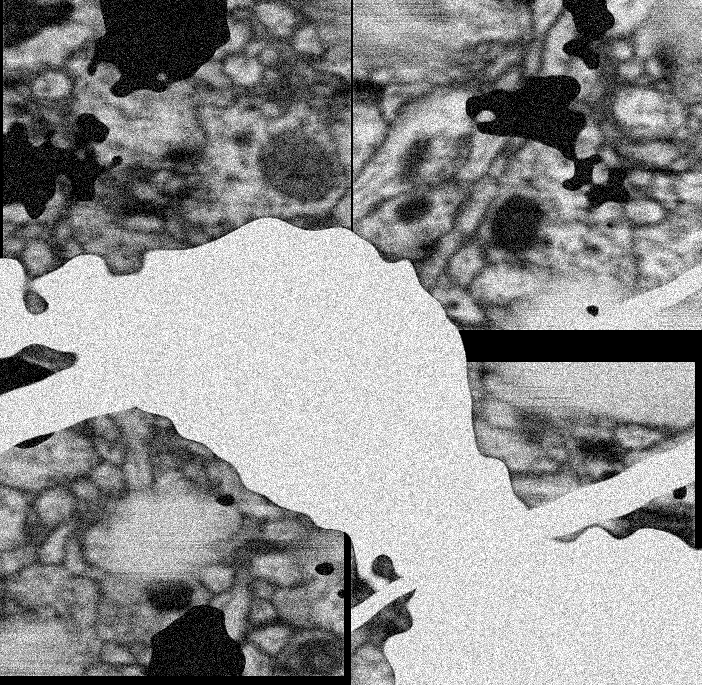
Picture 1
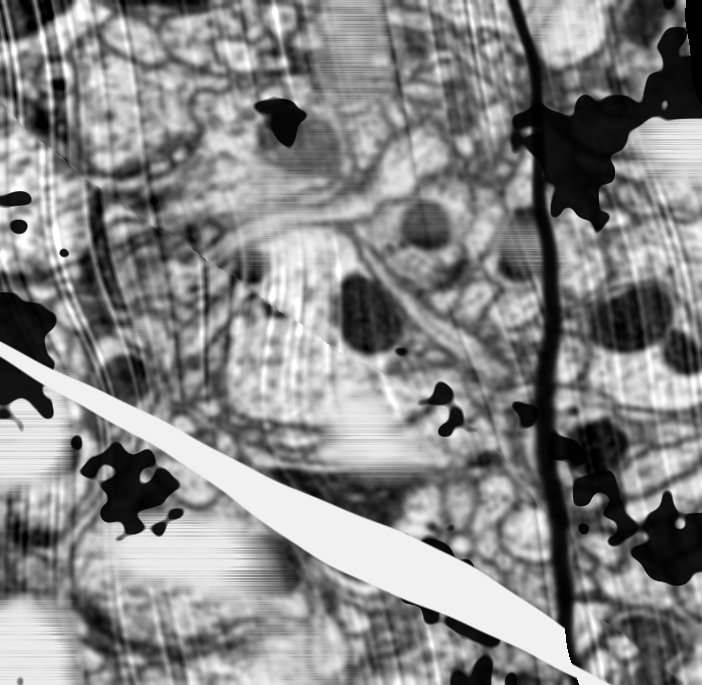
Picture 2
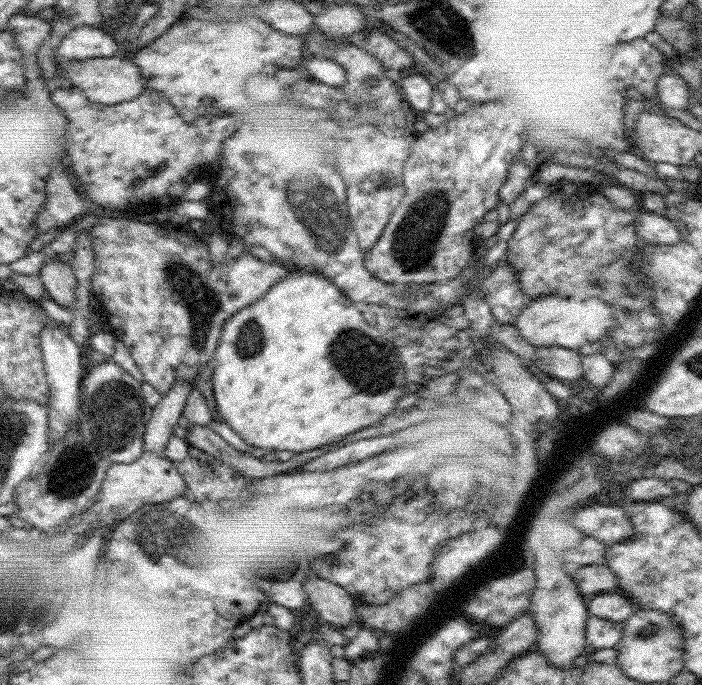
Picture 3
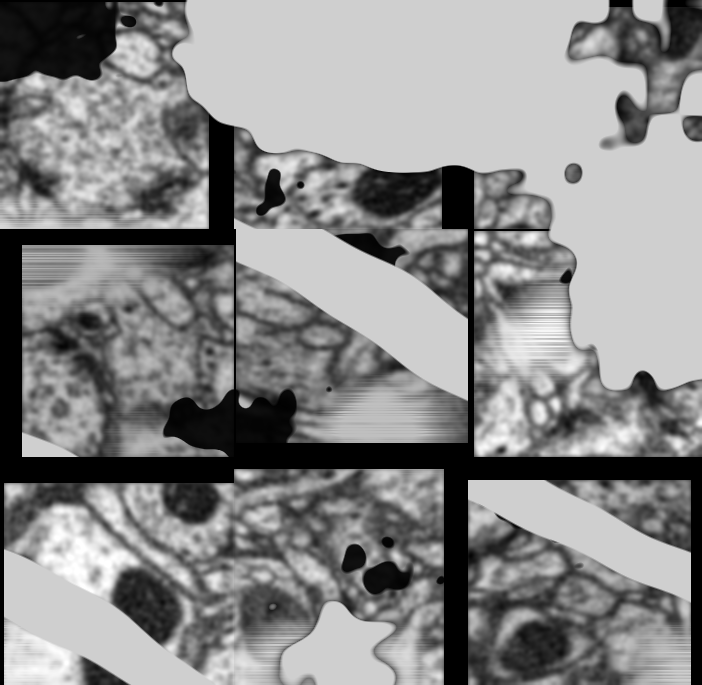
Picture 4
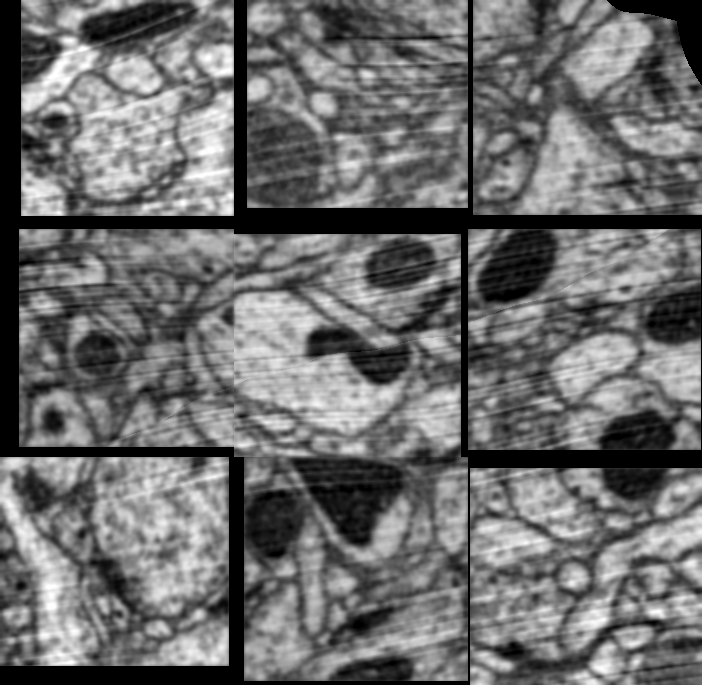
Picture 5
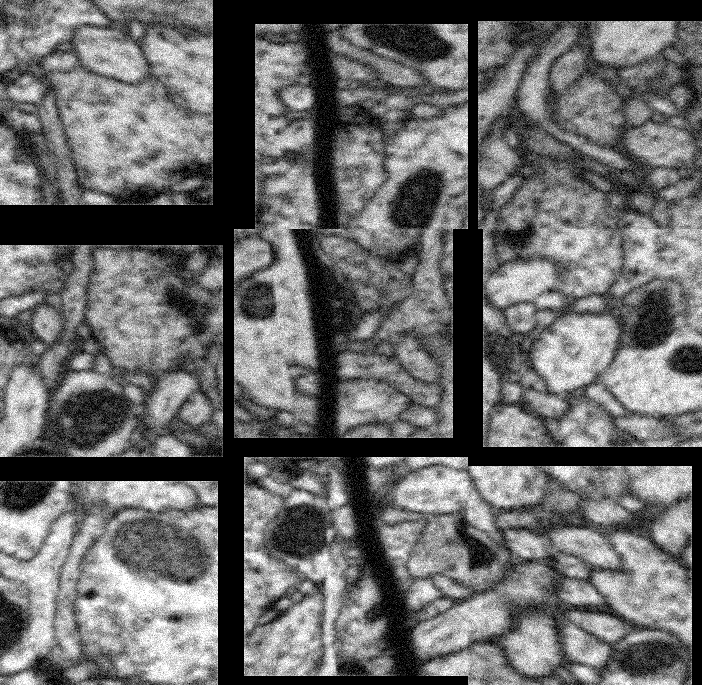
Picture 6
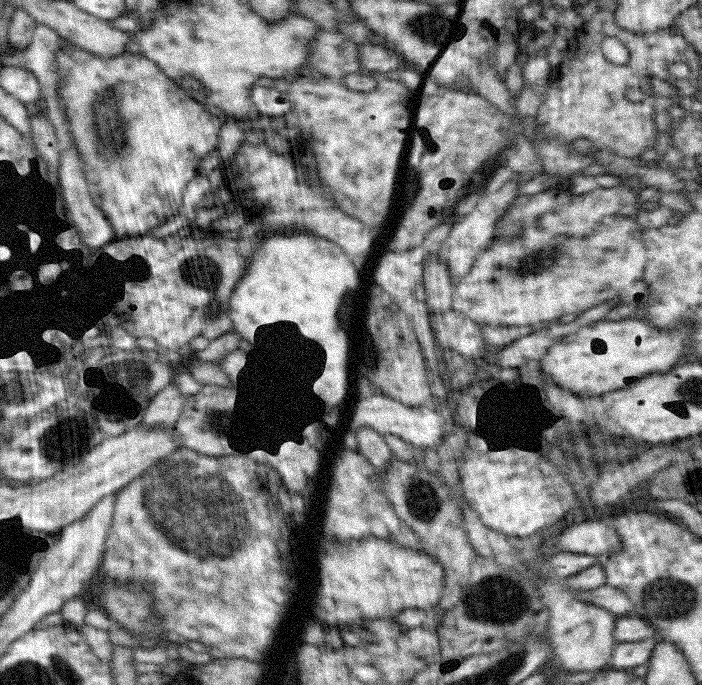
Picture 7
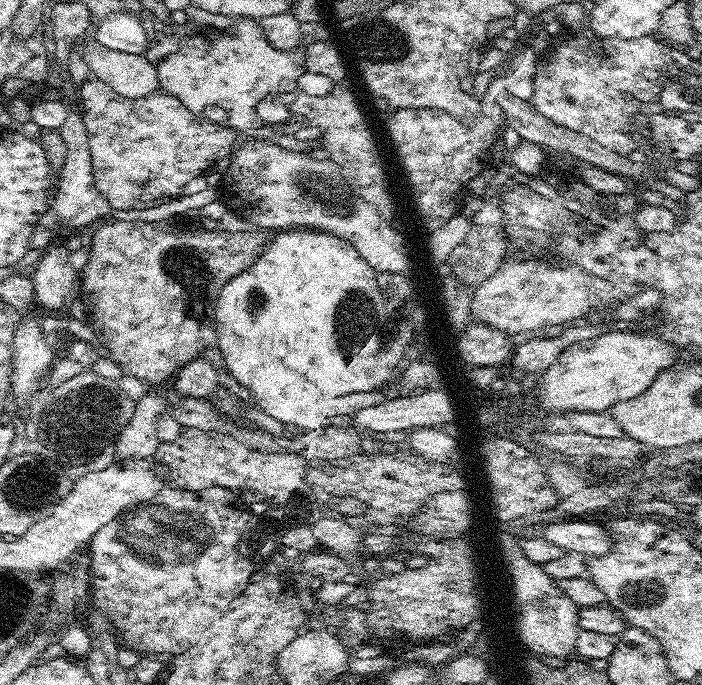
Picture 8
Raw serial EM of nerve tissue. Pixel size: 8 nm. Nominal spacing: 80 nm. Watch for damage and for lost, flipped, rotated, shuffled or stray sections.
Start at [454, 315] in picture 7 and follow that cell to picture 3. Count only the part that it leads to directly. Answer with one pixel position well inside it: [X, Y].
[562, 364]

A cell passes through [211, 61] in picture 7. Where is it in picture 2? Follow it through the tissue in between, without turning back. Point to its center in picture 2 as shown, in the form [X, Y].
[188, 38]

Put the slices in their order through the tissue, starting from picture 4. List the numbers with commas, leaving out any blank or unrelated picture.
4, 5, 2, 1, 6, 3, 8, 7

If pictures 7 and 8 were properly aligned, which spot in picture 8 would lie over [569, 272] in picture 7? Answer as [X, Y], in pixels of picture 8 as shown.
[593, 272]

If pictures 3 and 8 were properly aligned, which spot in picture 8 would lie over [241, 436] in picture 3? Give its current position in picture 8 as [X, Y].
[253, 409]

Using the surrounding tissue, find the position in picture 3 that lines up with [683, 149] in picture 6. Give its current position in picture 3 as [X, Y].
[676, 144]

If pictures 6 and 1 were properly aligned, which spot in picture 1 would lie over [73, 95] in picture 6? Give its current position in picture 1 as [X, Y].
[88, 89]

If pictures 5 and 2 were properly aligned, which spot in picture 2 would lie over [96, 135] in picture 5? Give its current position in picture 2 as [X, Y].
[100, 101]

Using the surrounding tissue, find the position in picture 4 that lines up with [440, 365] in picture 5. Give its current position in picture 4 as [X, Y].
[214, 616]

